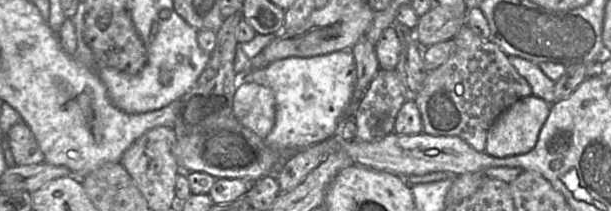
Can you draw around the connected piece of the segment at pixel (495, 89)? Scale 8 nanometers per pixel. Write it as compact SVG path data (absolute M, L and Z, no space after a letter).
M465 22L454 35L455 51L441 66L428 70L424 64L423 47L415 36L415 31L398 31L401 52L397 71L404 87L406 100L415 100L421 113L423 132L433 136L457 136L478 152L485 151L487 133L495 120L518 100L532 95L530 84L510 63L499 47L489 40L478 37Z

